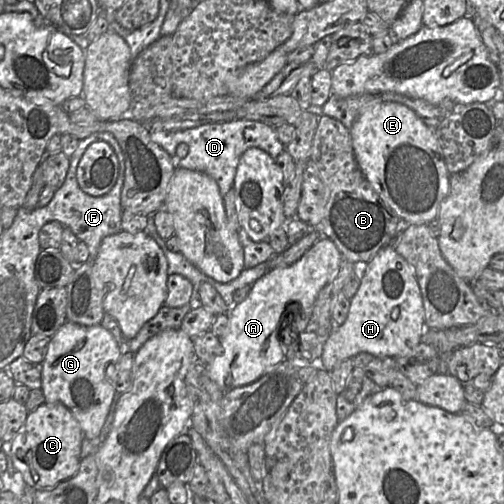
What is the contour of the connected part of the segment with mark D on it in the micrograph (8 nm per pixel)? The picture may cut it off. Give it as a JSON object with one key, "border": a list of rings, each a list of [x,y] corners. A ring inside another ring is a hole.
{"border":[[[161,119],[141,123],[146,125],[152,140],[173,157],[174,169],[181,167],[206,173],[217,182],[222,197],[233,188],[239,160],[247,149],[251,147],[260,148],[276,160],[285,146],[278,139],[275,133],[276,129],[260,121],[233,120],[230,122],[207,123],[179,131],[164,130]],[[180,143],[186,143],[189,146],[189,152],[183,158],[176,156],[176,148]]]}

